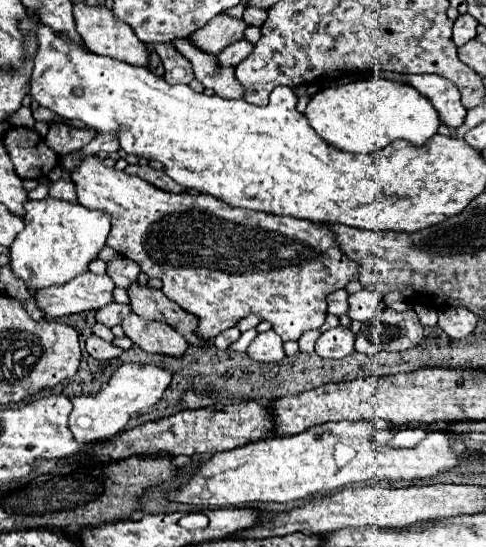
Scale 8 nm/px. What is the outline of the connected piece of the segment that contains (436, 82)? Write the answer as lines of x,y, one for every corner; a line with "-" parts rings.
381,71
379,73
385,79
391,81
401,81
401,83
409,83
411,87
415,87
421,95
425,95
433,107
439,113
439,119
447,125
447,127
459,127
465,119
465,107
461,105
461,93
457,91
455,83
449,83
449,79
441,77
441,75
401,75
401,73
393,73
393,71

